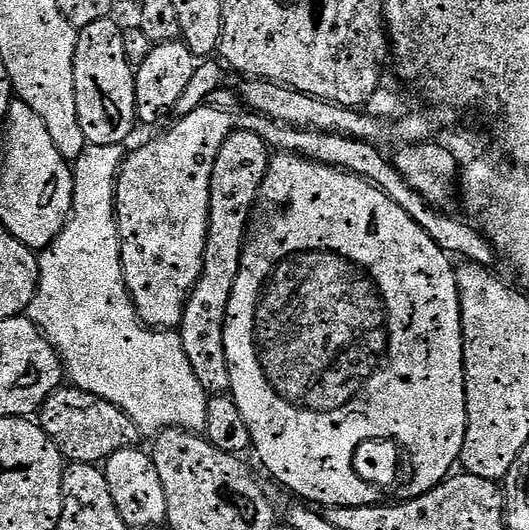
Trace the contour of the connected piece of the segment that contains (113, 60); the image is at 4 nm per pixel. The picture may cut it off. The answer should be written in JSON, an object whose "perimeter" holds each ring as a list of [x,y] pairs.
{"perimeter":[[[112,17],[95,20],[95,24],[80,27],[75,48],[75,108],[79,108],[79,124],[86,143],[91,146],[121,146],[129,138],[133,126],[138,125],[135,108],[134,63],[129,63],[129,50],[125,38]]]}

